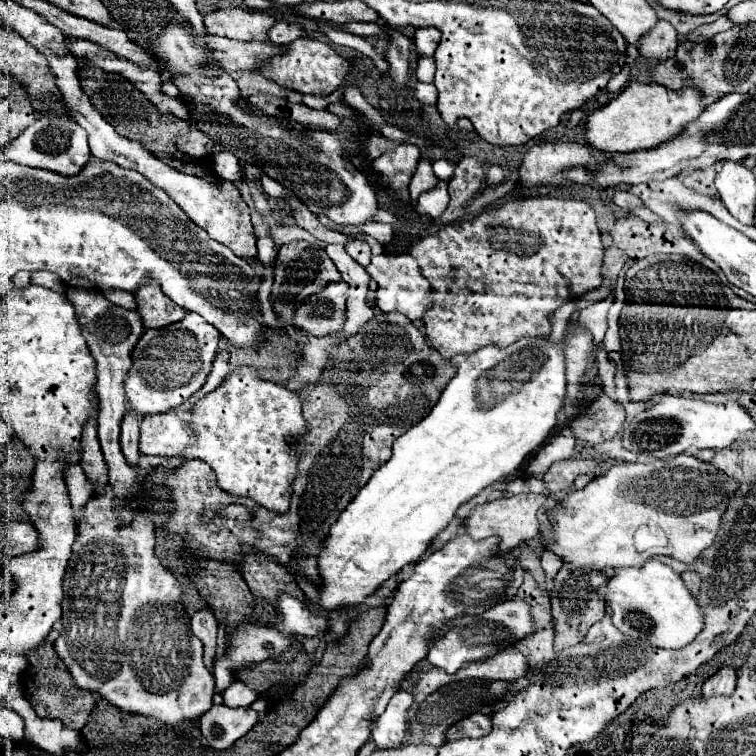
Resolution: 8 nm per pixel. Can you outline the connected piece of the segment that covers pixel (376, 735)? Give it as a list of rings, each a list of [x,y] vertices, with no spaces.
[[[397,690],[393,698],[389,700],[385,712],[373,720],[371,724],[371,738],[377,744],[379,750],[397,748],[405,740],[407,732],[407,720],[405,714],[413,702],[413,696],[405,690]]]

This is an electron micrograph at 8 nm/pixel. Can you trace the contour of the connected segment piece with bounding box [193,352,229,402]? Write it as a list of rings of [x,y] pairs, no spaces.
[[[219,352],[217,354],[217,358],[215,358],[215,364],[213,364],[213,370],[209,372],[209,376],[207,376],[207,382],[203,384],[203,388],[193,396],[193,402],[195,400],[201,400],[205,394],[209,394],[209,392],[213,392],[217,386],[221,386],[219,382],[223,382],[223,380],[227,380],[227,376],[229,376],[229,352]]]

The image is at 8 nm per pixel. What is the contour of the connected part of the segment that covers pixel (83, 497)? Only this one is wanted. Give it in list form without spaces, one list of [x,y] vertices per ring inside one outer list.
[[[71,466],[65,472],[65,482],[69,488],[69,498],[71,498],[71,506],[75,510],[75,516],[79,520],[79,512],[83,508],[83,504],[87,504],[87,500],[93,496],[93,486],[87,480],[85,472],[81,466]]]

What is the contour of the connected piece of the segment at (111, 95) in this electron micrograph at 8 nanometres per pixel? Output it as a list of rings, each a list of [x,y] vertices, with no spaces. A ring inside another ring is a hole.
[[[79,68],[79,80],[81,90],[89,96],[91,104],[99,110],[99,114],[125,138],[141,142],[155,158],[167,162],[171,168],[179,168],[181,172],[199,176],[207,182],[213,182],[215,186],[221,184],[221,178],[213,170],[213,156],[207,154],[203,158],[193,158],[189,154],[183,154],[177,148],[177,140],[181,134],[189,132],[189,124],[183,120],[177,120],[173,116],[163,116],[147,98],[143,92],[139,92],[131,82],[123,80],[119,74],[107,74],[99,68]]]

